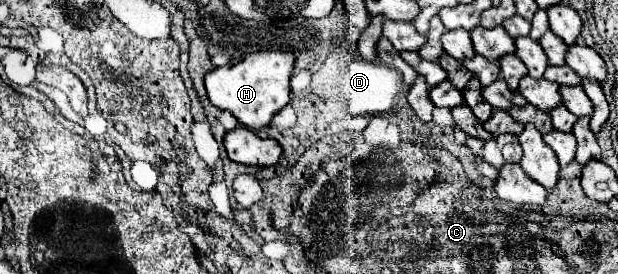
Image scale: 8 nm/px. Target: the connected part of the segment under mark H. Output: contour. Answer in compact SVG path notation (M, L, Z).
M261 51L249 53L243 61L235 65L223 65L205 75L205 87L209 101L229 111L237 121L249 129L263 129L271 123L273 115L289 103L289 79L293 71L295 57L287 51Z

